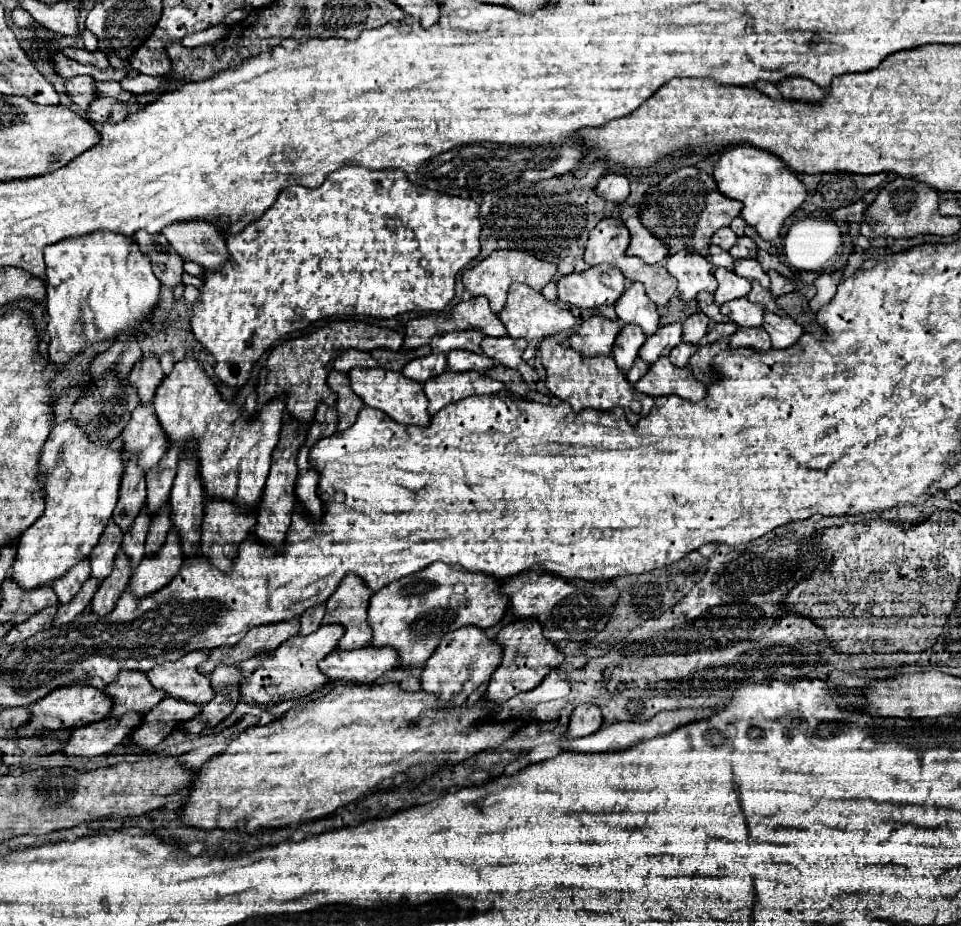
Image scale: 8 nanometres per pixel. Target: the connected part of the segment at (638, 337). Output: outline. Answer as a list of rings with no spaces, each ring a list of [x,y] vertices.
[[[625,325],[619,331],[619,337],[613,345],[613,359],[621,371],[627,373],[627,369],[631,369],[631,365],[637,359],[637,353],[639,353],[641,345],[645,343],[645,339],[647,337],[639,329],[639,325]]]

